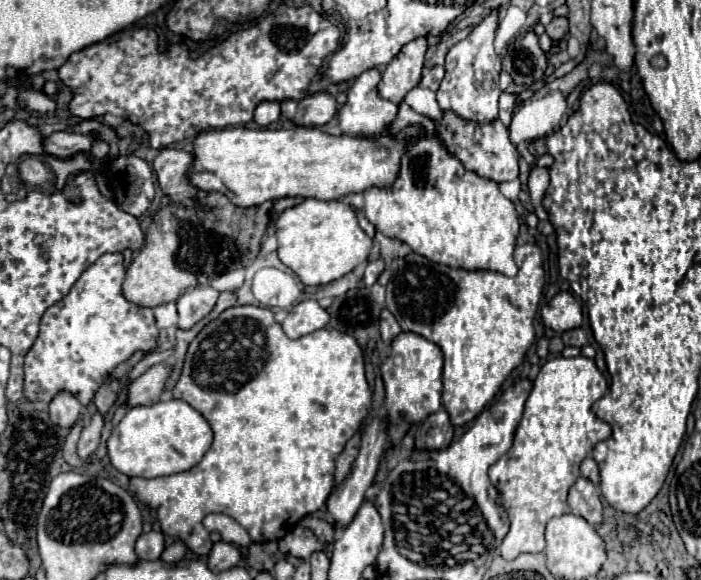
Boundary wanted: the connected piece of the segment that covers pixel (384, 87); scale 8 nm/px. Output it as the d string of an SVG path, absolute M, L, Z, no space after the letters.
M416 38L398 52L398 56L386 66L386 72L382 74L382 80L378 84L382 98L400 104L404 96L420 84L426 50L426 38Z

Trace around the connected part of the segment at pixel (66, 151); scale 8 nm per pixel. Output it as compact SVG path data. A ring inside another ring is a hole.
M56 132L46 138L44 150L58 158L70 158L78 152L88 152L94 138L84 134L72 134L72 132Z

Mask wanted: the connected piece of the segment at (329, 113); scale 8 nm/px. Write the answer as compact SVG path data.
M316 92L302 100L282 102L282 114L298 126L324 126L336 116L336 112L336 100L328 92Z

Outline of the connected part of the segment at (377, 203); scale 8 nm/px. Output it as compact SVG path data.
M402 102L394 122L382 134L372 134L366 138L376 140L386 134L400 138L402 130L408 126L418 126L420 132L418 136L404 140L398 178L390 186L370 186L362 192L362 210L368 222L384 236L400 238L414 252L432 262L466 270L484 268L506 276L516 276L518 266L512 258L518 236L516 206L498 190L494 180L466 170L462 162L448 152L436 132L436 120L414 112L406 102Z

